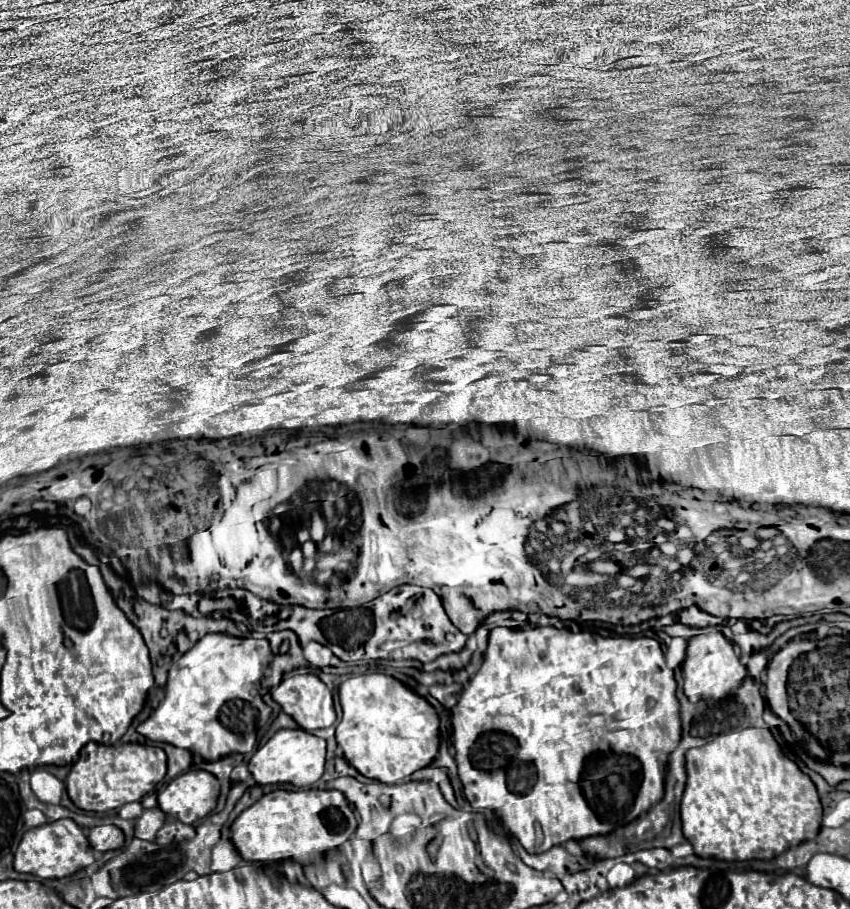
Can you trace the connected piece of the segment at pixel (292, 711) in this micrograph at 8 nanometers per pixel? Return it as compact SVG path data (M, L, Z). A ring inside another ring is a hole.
M312 673L292 675L274 691L272 699L290 715L304 731L330 727L336 721L330 689Z

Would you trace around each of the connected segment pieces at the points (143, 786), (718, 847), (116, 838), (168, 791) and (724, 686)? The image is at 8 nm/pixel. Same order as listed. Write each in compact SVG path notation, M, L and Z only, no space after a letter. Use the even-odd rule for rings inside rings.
M88 743L66 777L66 789L78 809L104 813L142 799L164 779L164 775L166 753L156 745L118 743L106 747L102 743Z
M768 729L722 733L708 745L690 749L686 775L682 833L702 859L768 861L820 831L822 805L814 783L782 753Z
M100 825L90 829L88 841L96 851L112 851L124 845L124 833L116 825Z
M186 771L158 793L158 807L182 823L196 823L214 811L220 793L218 779L208 771Z
M716 633L698 635L688 641L688 651L682 663L682 671L684 671L684 693L692 703L698 703L700 699L723 699L734 689L738 689L746 677L746 667L740 663L738 655L734 653L732 643L724 639L724 647L720 647L718 641L720 639Z

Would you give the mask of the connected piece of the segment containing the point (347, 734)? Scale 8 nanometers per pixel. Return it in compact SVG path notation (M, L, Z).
M382 673L348 677L338 695L344 715L336 727L336 741L344 759L364 777L380 783L398 783L432 763L438 753L440 723L434 707L424 697Z

